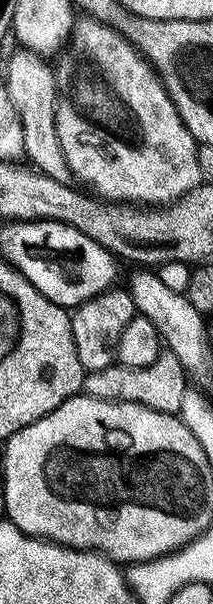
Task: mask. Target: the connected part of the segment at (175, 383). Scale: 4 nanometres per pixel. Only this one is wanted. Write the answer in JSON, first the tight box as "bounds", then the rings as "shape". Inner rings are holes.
{"bounds":[82,351,189,414],"shape":[[[170,351],[160,352],[159,358],[149,367],[125,367],[112,363],[108,369],[96,373],[87,373],[83,378],[82,392],[88,397],[102,401],[124,401],[149,407],[153,411],[178,414],[181,402],[185,400],[185,391],[189,387],[189,374],[181,367],[181,359]]]}

